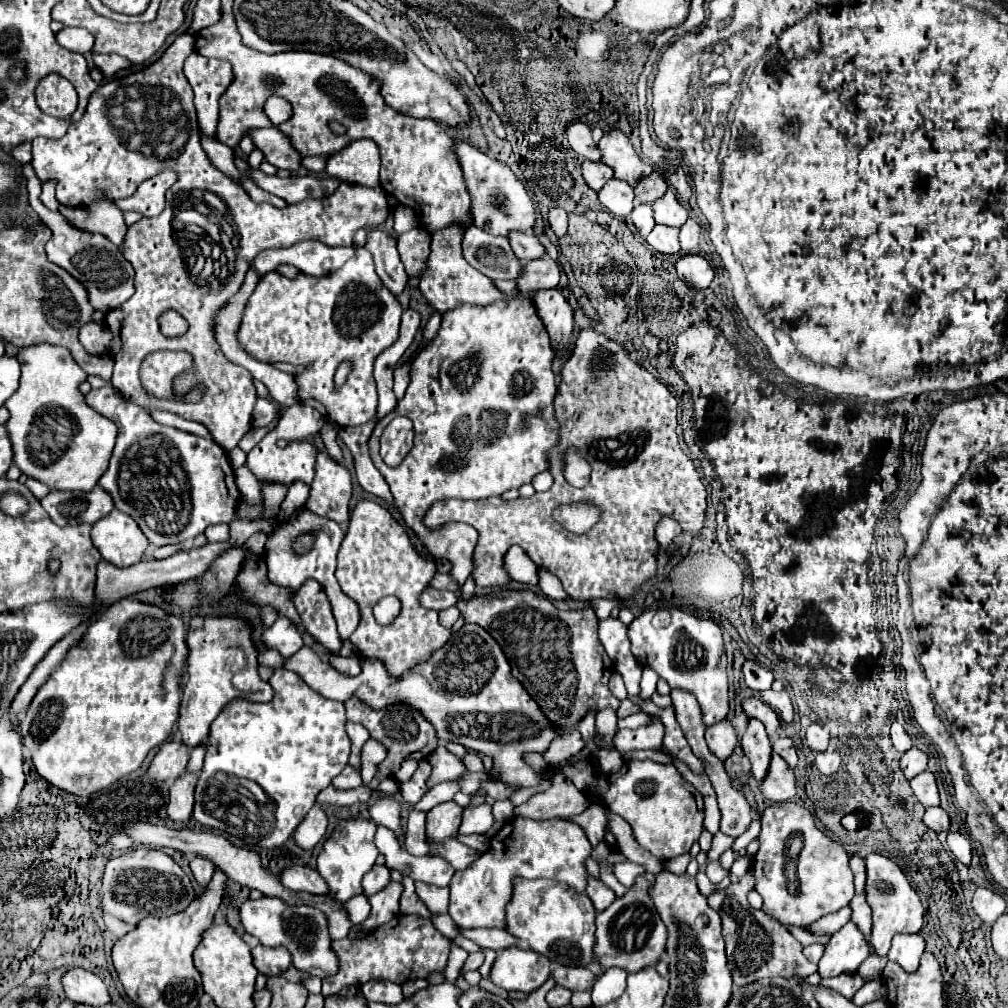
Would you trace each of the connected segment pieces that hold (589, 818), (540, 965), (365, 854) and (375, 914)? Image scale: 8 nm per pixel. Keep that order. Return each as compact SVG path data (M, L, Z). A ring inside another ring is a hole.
M591 803L589 809L585 809L581 815L571 817L571 821L579 823L585 829L591 845L597 845L599 841L603 841L603 837L607 835L607 829L609 829L607 811L601 809L599 805L595 805L595 803Z
M507 947L499 953L497 961L491 967L491 981L507 991L531 993L549 979L549 965L551 961L535 951Z
M345 819L337 823L331 837L321 845L321 851L317 855L317 871L327 881L329 893L341 903L363 893L361 879L375 865L375 859L379 855L375 847L375 829L377 825L371 819Z
M389 881L389 885L385 885L381 889L381 893L375 893L369 897L371 903L371 915L369 919L361 925L363 927L363 935L365 937L369 931L377 929L379 925L391 921L391 917L395 917L399 913L399 897L401 897L403 885L397 881Z

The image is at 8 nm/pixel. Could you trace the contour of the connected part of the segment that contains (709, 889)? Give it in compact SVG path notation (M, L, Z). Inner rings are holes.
M699 871L699 875L695 877L697 879L697 887L699 887L699 891L705 895L705 897L709 897L711 893L715 893L715 891L719 891L719 889L723 889L723 887L727 887L730 884L730 876L729 874L721 881L721 883L717 883L717 885L713 885L709 879L707 879L707 875L703 873L703 871Z

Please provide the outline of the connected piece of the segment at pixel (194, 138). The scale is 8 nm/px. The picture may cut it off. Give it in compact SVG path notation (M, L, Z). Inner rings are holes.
M189 33L179 35L173 45L163 53L159 61L155 61L151 67L131 73L121 79L113 79L109 83L99 85L99 89L89 97L89 105L85 109L85 115L71 123L67 135L63 139L45 139L37 137L33 139L33 161L31 167L35 169L35 175L39 177L41 183L53 179L57 181L55 195L61 205L87 205L87 201L95 201L95 193L103 193L103 197L111 197L111 201L129 197L135 193L135 189L157 175L161 169L173 169L177 173L177 181L167 189L167 201L165 209L161 215L153 219L141 219L131 227L127 233L127 239L121 247L123 255L131 261L135 267L135 295L125 301L119 309L113 309L107 313L105 321L109 331L113 333L113 343L111 343L111 355L115 359L115 371L113 371L113 387L121 391L127 399L135 401L141 407L161 407L167 411L173 411L185 419L197 421L209 429L213 439L225 449L231 451L241 437L251 429L251 413L257 401L255 395L255 385L253 377L247 369L237 367L231 363L223 351L219 349L219 343L215 341L215 313L239 291L239 285L243 285L243 277L247 269L251 267L251 261L255 259L257 253L263 249L281 249L281 247L291 247L297 241L303 239L315 239L327 245L355 245L353 235L359 229L373 229L381 223L385 223L387 213L389 213L389 203L387 195L381 187L363 187L355 183L341 183L339 189L325 199L307 199L297 205L287 205L285 209L277 209L269 203L255 203L237 183L233 183L229 177L225 177L207 157L207 153L201 147L201 133L197 125L197 115L195 115L195 105L193 105L193 91L183 75L183 63L185 59L195 51L195 37ZM119 87L129 89L129 87L155 87L159 89L165 99L173 99L173 113L167 113L169 105L165 105L165 123L157 123L157 139L155 141L145 141L141 131L137 131L127 119L125 111L121 111L121 93L117 91ZM189 215L191 221L181 221L175 223L177 217ZM165 311L177 311L185 321L187 321L187 333L181 337L165 337L159 329L159 317ZM159 349L167 351L187 351L191 353L195 367L192 370L178 374L173 381L174 394L181 397L185 395L193 385L205 387L201 401L197 403L187 403L172 399L158 399L145 393L141 381L139 381L139 365L143 363L143 357L149 353L155 353Z

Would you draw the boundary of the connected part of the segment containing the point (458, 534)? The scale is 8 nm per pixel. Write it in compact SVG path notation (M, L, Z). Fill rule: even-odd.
M511 299L495 301L491 305L459 305L445 311L437 337L413 361L411 383L405 397L377 423L369 439L371 459L389 483L407 527L413 529L433 557L443 557L453 565L451 577L457 585L463 585L471 575L471 553L477 541L475 529L467 525L445 525L439 531L427 533L421 519L431 503L439 499L483 499L503 495L513 487L531 483L537 473L547 471L547 449L559 441L559 423L553 413L557 383L555 373L551 371L551 359L553 351L549 347L547 331L529 299L525 299L525 305L523 301L515 303L515 299ZM397 415L405 415L413 421L415 439L413 449L405 455L399 467L387 467L379 455L379 437L385 425Z

